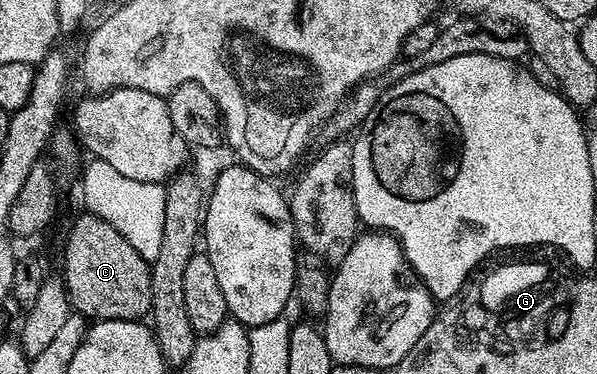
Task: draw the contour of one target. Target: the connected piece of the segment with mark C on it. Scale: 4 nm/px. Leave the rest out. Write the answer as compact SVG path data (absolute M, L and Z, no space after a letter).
M81 214L70 224L70 233L66 236L66 245L62 248L62 273L60 279L66 287L66 297L70 299L70 307L77 315L85 316L91 321L99 320L142 320L149 317L150 307L152 306L152 282L150 281L150 264L140 254L136 254L136 250L132 250L132 244L114 226L108 226L108 222L104 222L104 218L92 216L89 214Z

